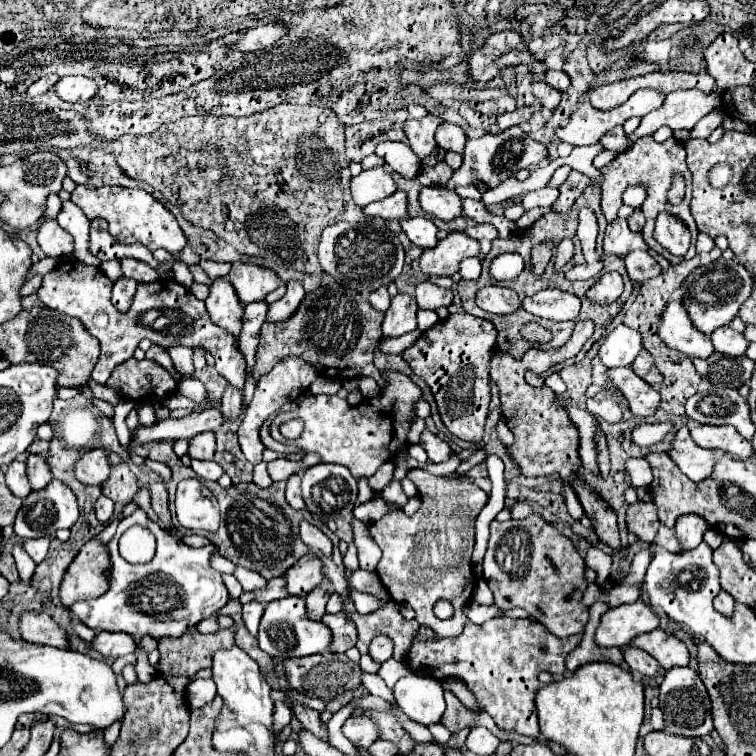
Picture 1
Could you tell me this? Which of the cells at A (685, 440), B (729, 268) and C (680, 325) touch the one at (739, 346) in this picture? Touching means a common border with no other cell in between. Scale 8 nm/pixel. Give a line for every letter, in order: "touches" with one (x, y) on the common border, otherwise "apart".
A: apart
B: touches (717, 328)
C: touches (712, 343)

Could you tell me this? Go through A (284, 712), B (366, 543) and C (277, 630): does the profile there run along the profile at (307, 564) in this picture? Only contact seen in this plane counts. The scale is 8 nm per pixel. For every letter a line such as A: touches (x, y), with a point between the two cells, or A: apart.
A: apart
B: apart
C: touches (297, 595)

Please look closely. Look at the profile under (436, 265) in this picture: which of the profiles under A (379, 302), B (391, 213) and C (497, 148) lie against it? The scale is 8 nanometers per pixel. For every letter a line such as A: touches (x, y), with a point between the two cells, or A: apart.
A: apart
B: apart
C: apart

